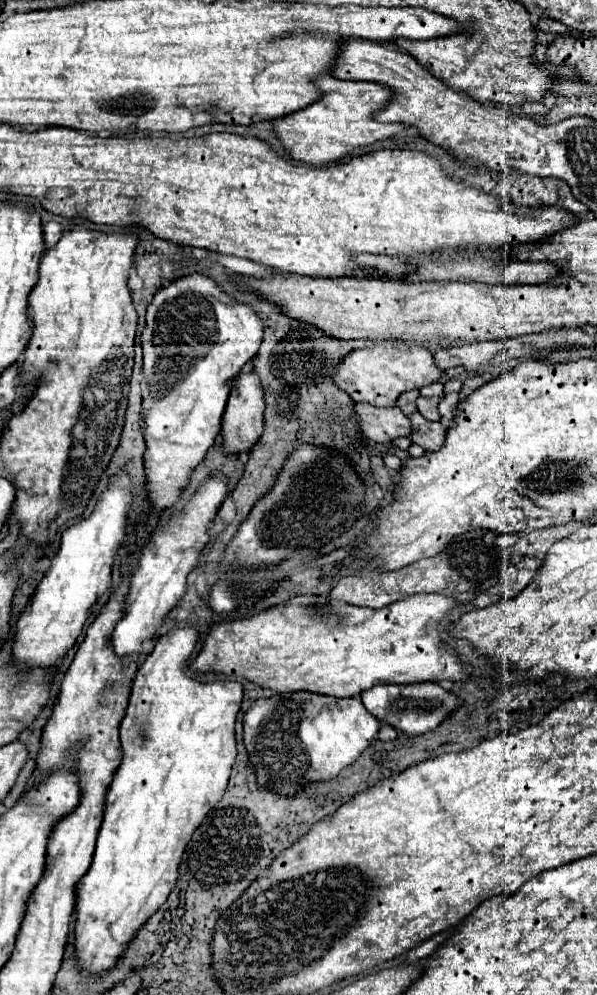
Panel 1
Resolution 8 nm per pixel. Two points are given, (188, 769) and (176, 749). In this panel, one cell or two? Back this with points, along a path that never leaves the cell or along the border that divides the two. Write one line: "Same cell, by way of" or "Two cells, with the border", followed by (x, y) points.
Same cell, by way of (179, 759)

